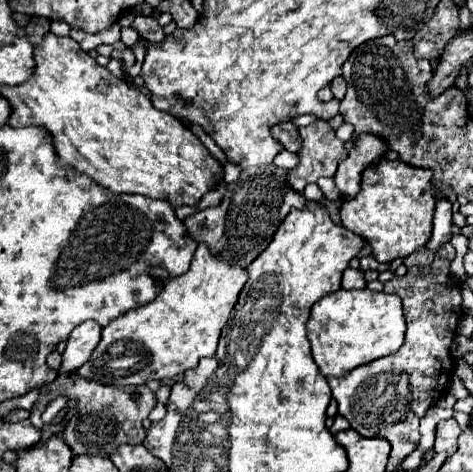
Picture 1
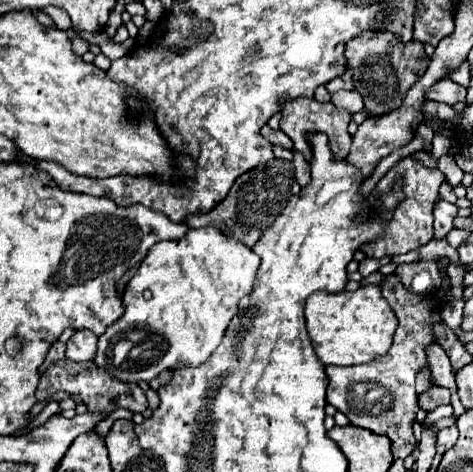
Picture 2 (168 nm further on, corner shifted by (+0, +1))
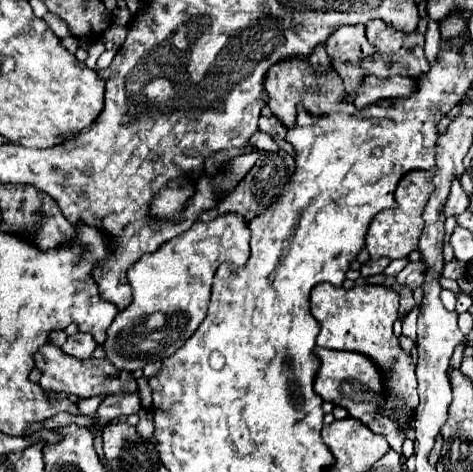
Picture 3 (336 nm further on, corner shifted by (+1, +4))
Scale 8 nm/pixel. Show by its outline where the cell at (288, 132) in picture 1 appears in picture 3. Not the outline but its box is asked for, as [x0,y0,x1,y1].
[260,115,288,137]

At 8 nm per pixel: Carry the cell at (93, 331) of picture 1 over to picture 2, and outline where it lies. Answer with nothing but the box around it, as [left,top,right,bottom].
[67,328,97,362]

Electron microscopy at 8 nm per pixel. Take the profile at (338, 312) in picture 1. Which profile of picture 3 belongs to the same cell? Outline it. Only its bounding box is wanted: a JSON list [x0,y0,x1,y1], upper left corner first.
[310,283,418,439]

